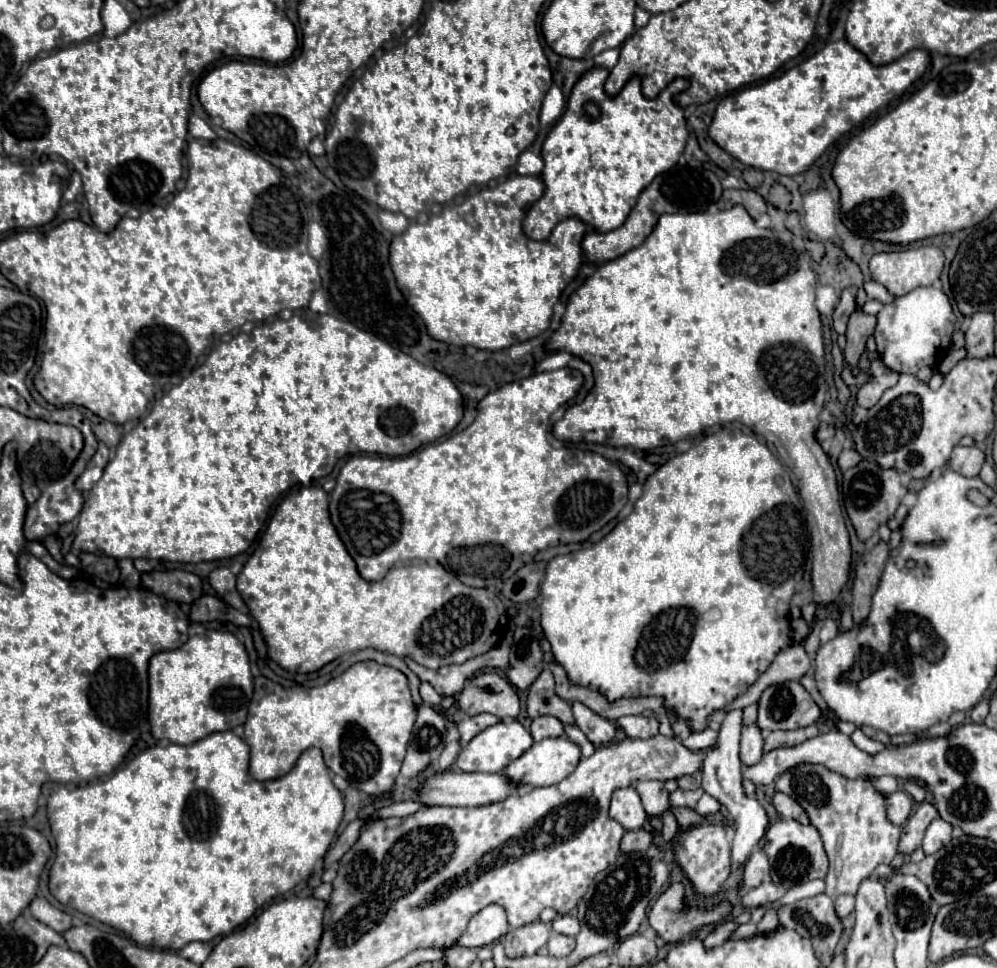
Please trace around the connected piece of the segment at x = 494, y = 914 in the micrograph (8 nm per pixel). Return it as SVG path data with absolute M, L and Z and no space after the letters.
M488 905L482 911L478 911L462 937L458 939L460 947L482 947L498 941L508 931L506 911L500 905Z

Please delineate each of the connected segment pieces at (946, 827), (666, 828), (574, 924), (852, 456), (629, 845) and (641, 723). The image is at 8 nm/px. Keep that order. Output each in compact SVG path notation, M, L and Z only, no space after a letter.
M936 817L936 819L930 823L930 827L928 827L926 835L924 835L924 841L922 841L924 853L926 853L926 855L932 855L932 853L936 853L940 847L944 847L944 843L948 843L948 839L952 839L950 833L952 833L952 825L946 823L944 819Z
M664 811L660 813L660 821L662 821L662 835L666 841L672 841L678 835L678 823L672 811Z
M564 913L564 915L558 915L552 921L552 929L558 931L558 933L576 937L580 933L580 921L578 921L578 917L574 913Z
M848 447L848 449L844 449L844 451L840 453L840 457L838 457L838 467L840 467L842 471L846 471L846 469L858 465L860 461L862 461L860 453L858 453L854 447Z
M638 827L638 829L632 829L624 835L622 843L620 843L620 851L622 853L628 853L628 851L640 851L644 853L654 841L654 833L644 829L644 827Z
M644 715L620 717L616 723L624 729L626 737L632 737L632 739L648 739L648 737L656 735L658 727L660 727L660 723L654 715L648 715L648 717L644 717Z

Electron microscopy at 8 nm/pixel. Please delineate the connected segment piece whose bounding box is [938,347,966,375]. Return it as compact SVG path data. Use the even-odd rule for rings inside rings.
M962 347L962 349L952 349L952 351L950 351L942 361L940 361L938 371L946 375L946 373L948 373L948 371L950 371L950 369L960 361L960 359L964 359L964 357L966 357L966 349L964 349L964 347Z

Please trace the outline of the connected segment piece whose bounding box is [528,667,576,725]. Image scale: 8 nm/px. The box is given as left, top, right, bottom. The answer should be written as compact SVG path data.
M546 667L528 691L528 717L536 719L540 715L554 715L554 717L562 719L564 725L576 725L570 703L560 699L556 695L554 687L556 687L554 685L554 675Z

